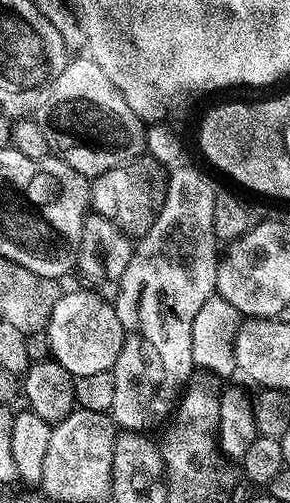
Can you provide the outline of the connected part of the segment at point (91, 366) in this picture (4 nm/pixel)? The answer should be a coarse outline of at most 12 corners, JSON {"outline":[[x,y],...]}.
{"outline":[[84,288],[56,296],[45,330],[74,378],[114,370],[123,328]]}

